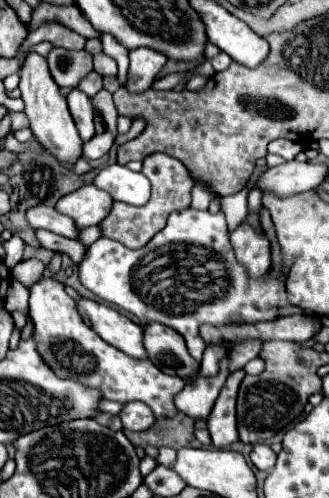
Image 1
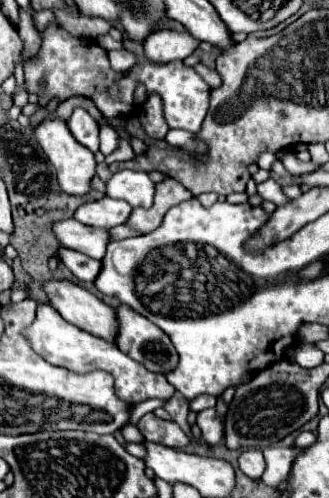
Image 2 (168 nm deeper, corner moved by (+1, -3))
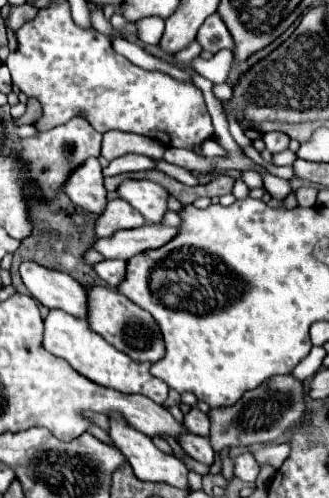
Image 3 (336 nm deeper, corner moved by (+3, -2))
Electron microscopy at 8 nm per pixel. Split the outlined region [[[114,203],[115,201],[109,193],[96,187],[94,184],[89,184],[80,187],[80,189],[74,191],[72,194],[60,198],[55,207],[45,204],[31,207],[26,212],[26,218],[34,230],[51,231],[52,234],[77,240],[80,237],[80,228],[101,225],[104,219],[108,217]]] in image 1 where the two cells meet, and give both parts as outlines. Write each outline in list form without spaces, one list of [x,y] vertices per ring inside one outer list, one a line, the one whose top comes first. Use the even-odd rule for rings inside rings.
[[[89,184],[60,198],[55,209],[71,217],[78,228],[86,228],[101,225],[114,203],[109,193],[94,184]]]
[[[45,204],[31,207],[26,212],[26,218],[34,230],[51,231],[52,234],[72,240],[80,237],[80,228],[76,222],[71,217],[59,213],[55,207]]]

